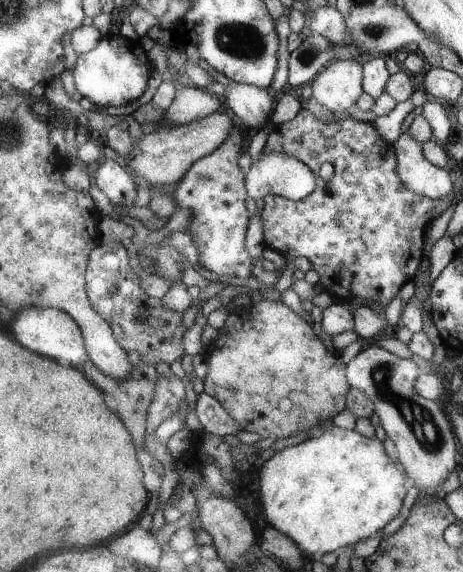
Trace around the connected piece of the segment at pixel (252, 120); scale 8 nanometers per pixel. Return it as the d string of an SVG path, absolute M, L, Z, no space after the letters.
M231 80L222 99L244 121L243 125L249 126L255 133L273 122L272 115L277 99L271 99L264 88Z

